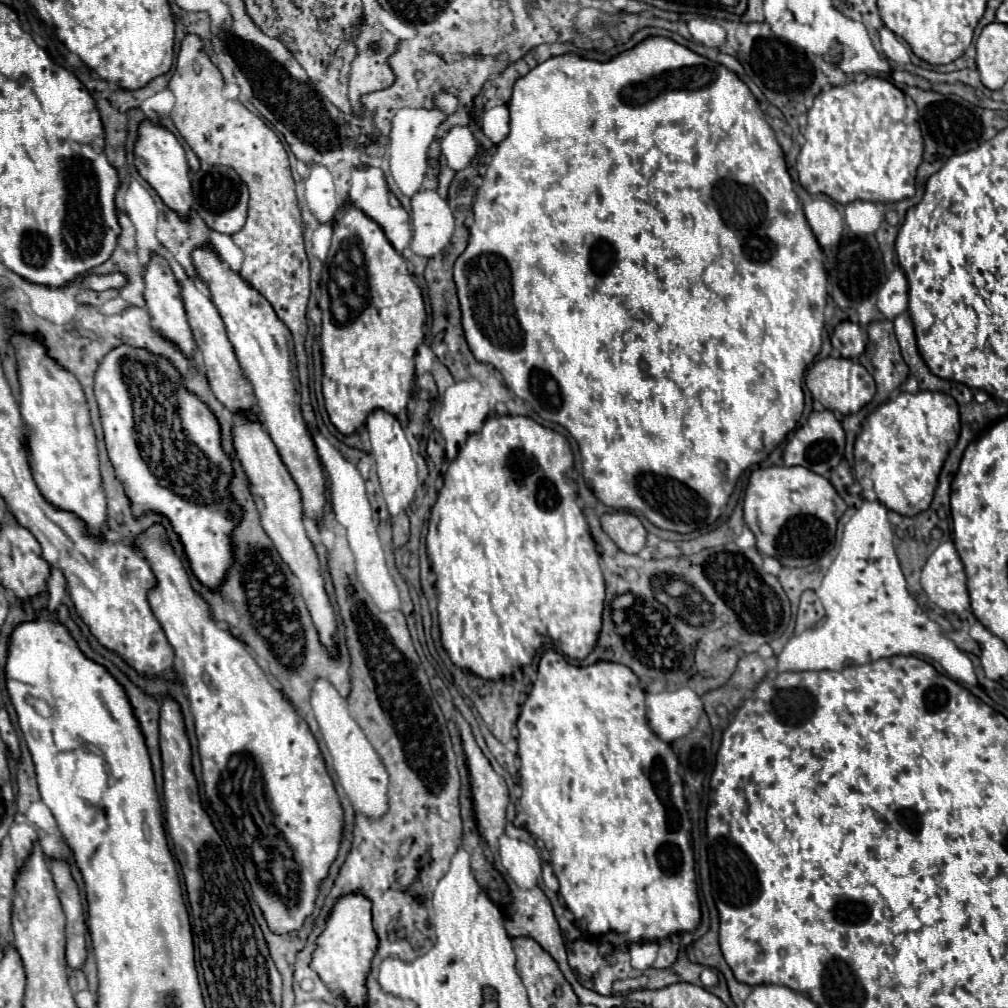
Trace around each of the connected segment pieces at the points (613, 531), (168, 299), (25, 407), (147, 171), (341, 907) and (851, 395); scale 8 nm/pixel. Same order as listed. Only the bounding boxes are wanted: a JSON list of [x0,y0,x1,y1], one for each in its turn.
[[601,510,647,554],[145,252,195,354],[11,336,107,536],[135,120,193,218],[311,894,377,1006],[805,358,875,414]]

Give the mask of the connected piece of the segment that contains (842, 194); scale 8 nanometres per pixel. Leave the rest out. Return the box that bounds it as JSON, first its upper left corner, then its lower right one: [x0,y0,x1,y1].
[797,76,923,204]

